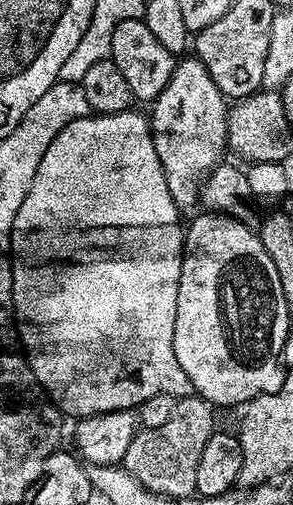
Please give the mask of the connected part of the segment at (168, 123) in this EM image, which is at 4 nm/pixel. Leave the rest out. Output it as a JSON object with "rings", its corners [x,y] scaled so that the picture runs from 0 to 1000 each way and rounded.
{"rings":[[[672,111],[625,113],[587,143],[573,166],[560,166],[560,182],[529,194],[509,220],[512,265],[526,271],[532,309],[546,309],[546,325],[560,333],[560,349],[573,356],[573,380],[587,380],[587,396],[608,406],[611,418],[635,420],[683,400],[689,362],[717,350],[734,329],[761,319],[758,303],[775,303],[771,230],[778,224],[775,196],[737,174],[737,158],[710,150],[710,135]]]}

